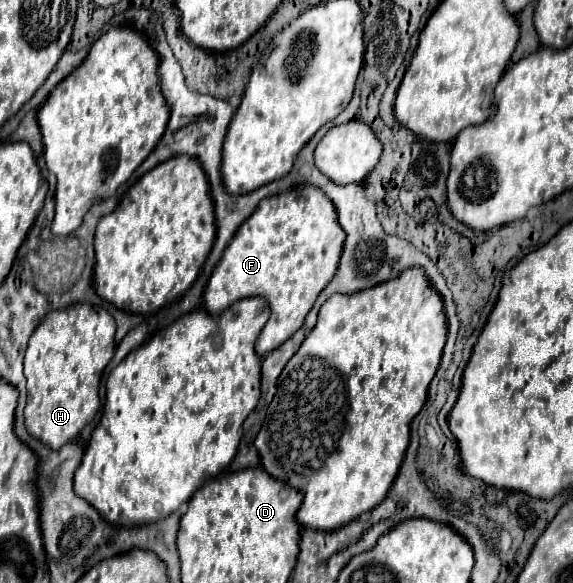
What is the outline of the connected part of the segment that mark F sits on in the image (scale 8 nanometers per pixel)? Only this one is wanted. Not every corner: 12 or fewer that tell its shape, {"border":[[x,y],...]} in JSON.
{"border":[[306,185],[266,197],[214,267],[204,309],[266,299],[264,357],[334,277],[344,231]]}

